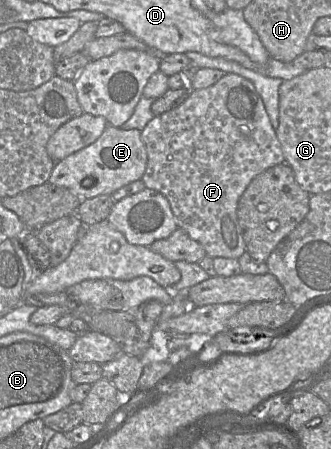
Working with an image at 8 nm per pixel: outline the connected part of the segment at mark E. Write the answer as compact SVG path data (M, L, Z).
M108 126L92 144L56 161L48 182L68 188L82 199L113 193L133 181L142 179L147 165L147 151L141 131Z

